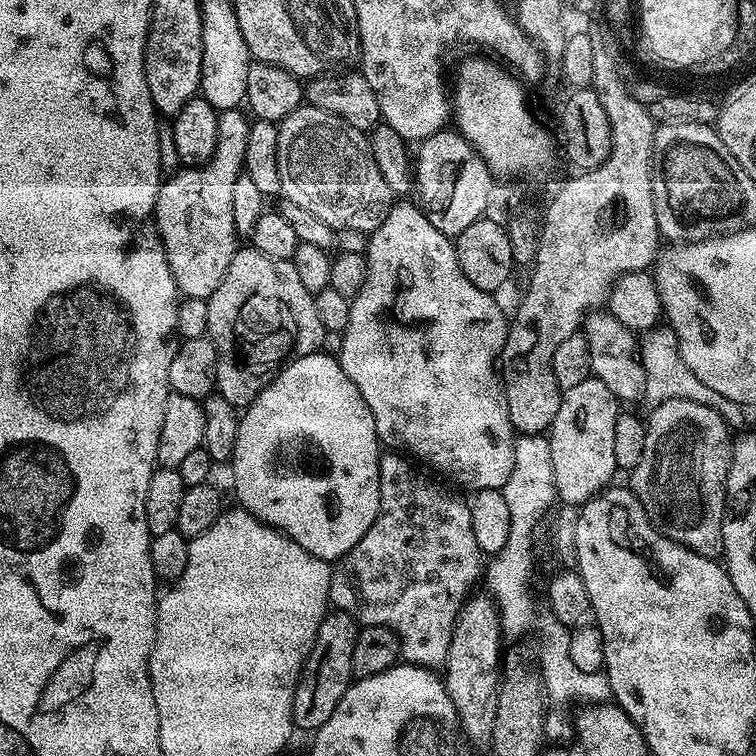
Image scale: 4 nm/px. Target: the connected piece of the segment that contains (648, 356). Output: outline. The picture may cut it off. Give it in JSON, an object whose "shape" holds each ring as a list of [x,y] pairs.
{"shape":[[[658,326],[650,333],[645,333],[639,347],[640,360],[643,362],[643,369],[646,370],[646,390],[644,391],[645,403],[656,407],[664,401],[674,398],[686,398],[688,401],[701,402],[704,406],[710,406],[722,414],[722,418],[728,422],[729,428],[739,430],[744,424],[745,405],[738,402],[730,402],[718,394],[718,390],[710,390],[700,378],[694,377],[694,372],[686,366],[681,359],[680,351],[677,348],[677,336],[667,326]]]}

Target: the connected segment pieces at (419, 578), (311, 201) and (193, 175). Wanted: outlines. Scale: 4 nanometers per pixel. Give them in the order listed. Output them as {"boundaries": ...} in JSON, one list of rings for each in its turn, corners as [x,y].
{"boundaries":[[[[388,450],[380,457],[380,512],[374,518],[370,530],[362,534],[362,538],[354,545],[349,552],[335,561],[330,578],[330,590],[328,599],[333,609],[348,612],[357,625],[386,626],[391,632],[400,637],[400,655],[409,664],[420,664],[423,668],[439,669],[448,658],[450,650],[450,638],[456,625],[456,619],[460,613],[460,607],[464,604],[469,594],[473,591],[472,583],[482,576],[482,553],[478,542],[474,538],[474,522],[470,522],[470,510],[465,501],[460,501],[458,497],[451,496],[448,492],[443,492],[432,480],[427,480],[422,473],[416,472],[417,465],[411,459]]],[[[301,106],[278,124],[278,178],[282,178],[280,191],[284,200],[310,210],[331,228],[349,228],[371,234],[386,218],[394,203],[394,195],[382,178],[371,153],[369,137],[350,122],[338,118],[321,108]]],[[[226,108],[218,115],[218,146],[207,164],[199,168],[181,167],[172,177],[161,183],[156,199],[154,219],[160,240],[164,243],[164,253],[168,265],[174,274],[177,293],[181,297],[202,298],[207,300],[218,290],[218,282],[226,274],[226,266],[230,266],[230,258],[238,247],[238,237],[234,230],[234,182],[244,170],[246,158],[246,142],[250,139],[252,120],[247,111],[240,108]]]]}

